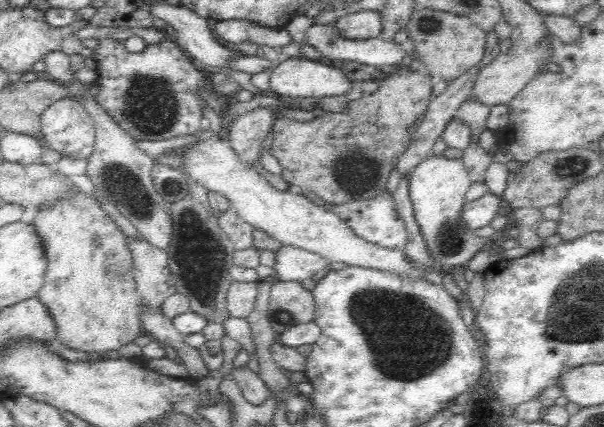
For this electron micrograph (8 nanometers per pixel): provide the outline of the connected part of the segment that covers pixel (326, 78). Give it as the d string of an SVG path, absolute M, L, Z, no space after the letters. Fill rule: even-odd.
M283 57L280 64L275 67L270 75L270 90L279 97L289 98L327 98L327 96L343 96L351 90L351 82L343 70L332 67L317 60L303 59L302 57Z

